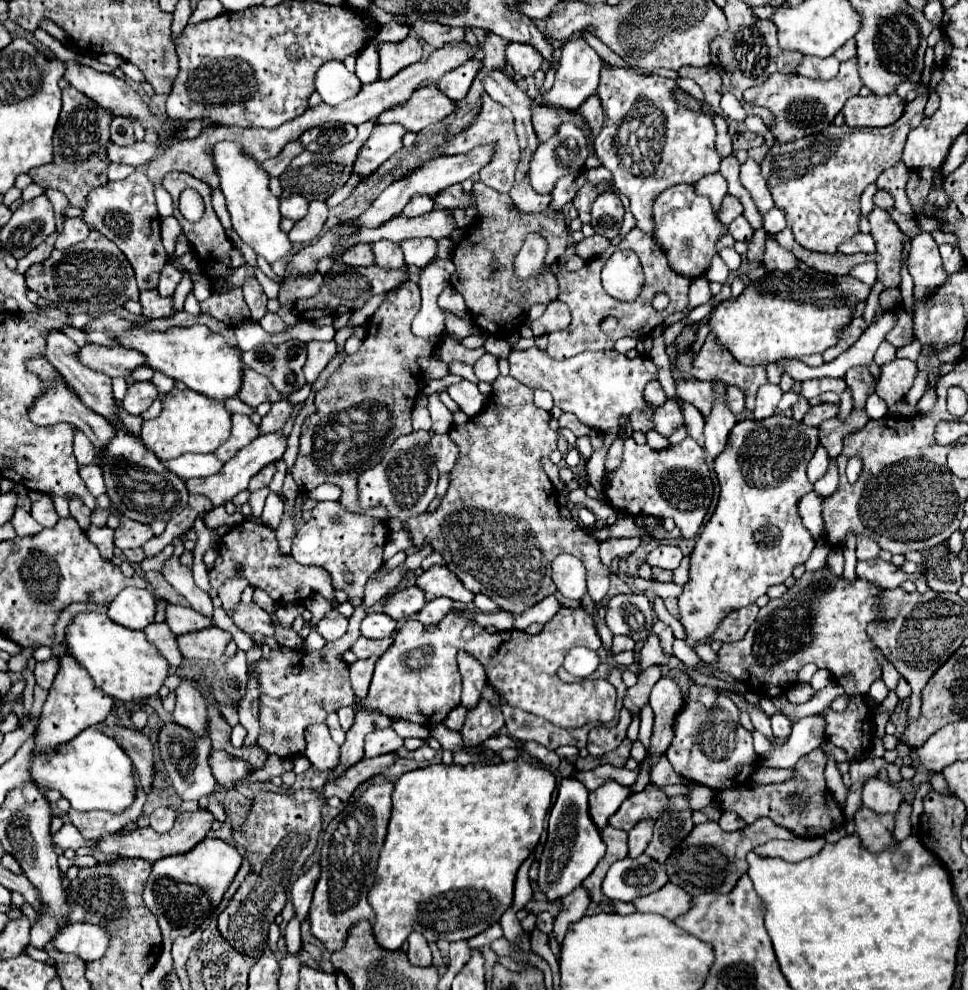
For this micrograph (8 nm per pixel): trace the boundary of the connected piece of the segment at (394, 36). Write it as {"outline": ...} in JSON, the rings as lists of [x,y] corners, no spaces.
{"outline":[[[388,23],[388,25],[382,25],[376,33],[374,39],[378,39],[380,43],[382,41],[402,41],[406,35],[410,33],[410,27],[408,25],[398,25],[398,23]]]}

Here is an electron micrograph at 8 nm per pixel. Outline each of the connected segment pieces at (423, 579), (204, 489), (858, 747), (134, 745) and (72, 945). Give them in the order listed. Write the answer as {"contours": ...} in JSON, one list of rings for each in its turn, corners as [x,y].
{"contours":[[[[432,565],[428,571],[416,577],[416,585],[426,593],[426,601],[432,601],[436,597],[448,597],[454,601],[472,603],[474,599],[474,593],[468,591],[448,567],[440,565]]],[[[276,431],[276,433],[268,433],[268,435],[260,435],[256,437],[252,443],[248,443],[246,447],[242,447],[242,451],[238,451],[238,455],[234,455],[230,461],[224,463],[222,471],[210,475],[210,477],[202,477],[202,479],[188,479],[186,481],[186,487],[188,487],[188,493],[192,495],[204,495],[212,501],[212,505],[222,505],[226,501],[230,501],[234,495],[238,495],[240,491],[244,491],[248,487],[248,481],[262,469],[266,467],[268,463],[276,461],[282,457],[286,449],[286,439],[282,437],[282,431]]],[[[862,695],[852,697],[852,701],[850,701],[846,711],[838,713],[838,711],[826,709],[824,717],[826,717],[826,723],[828,723],[828,727],[826,727],[828,741],[832,741],[836,747],[842,747],[848,753],[850,759],[860,757],[872,745],[872,715],[870,715],[870,709],[866,707]]],[[[102,725],[100,727],[102,733],[106,733],[108,737],[114,737],[120,747],[126,751],[126,755],[132,759],[134,767],[138,769],[140,775],[140,785],[148,791],[152,785],[152,761],[154,761],[154,751],[152,751],[152,743],[150,739],[134,729],[126,729],[126,727],[108,727]]],[[[70,923],[60,927],[50,943],[62,953],[74,953],[84,961],[94,961],[100,959],[108,947],[108,933],[100,925]]]]}

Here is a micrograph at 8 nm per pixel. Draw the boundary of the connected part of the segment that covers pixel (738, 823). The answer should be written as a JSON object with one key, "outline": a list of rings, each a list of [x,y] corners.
{"outline":[[[724,811],[718,825],[724,829],[724,831],[738,831],[738,829],[744,829],[746,823],[734,813],[734,811]]]}

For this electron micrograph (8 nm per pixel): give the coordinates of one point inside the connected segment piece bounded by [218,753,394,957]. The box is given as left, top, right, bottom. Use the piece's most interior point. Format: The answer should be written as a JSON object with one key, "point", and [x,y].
{"point":[280,833]}

